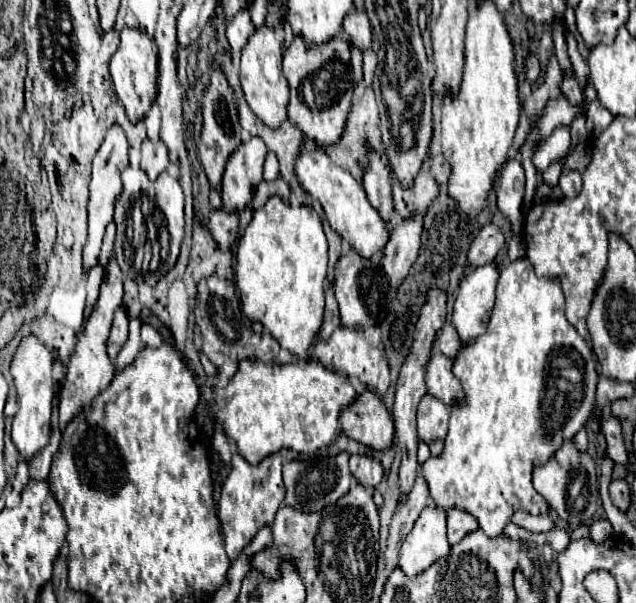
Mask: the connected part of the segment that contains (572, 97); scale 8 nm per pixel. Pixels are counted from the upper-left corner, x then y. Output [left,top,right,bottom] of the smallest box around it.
[561,77,583,105]

